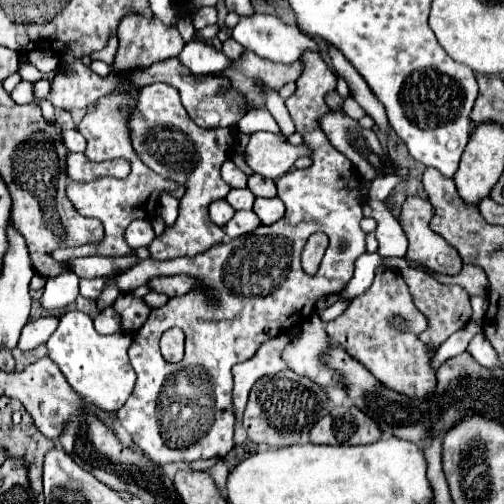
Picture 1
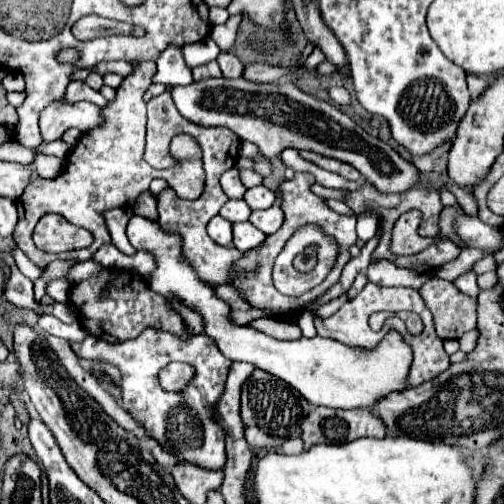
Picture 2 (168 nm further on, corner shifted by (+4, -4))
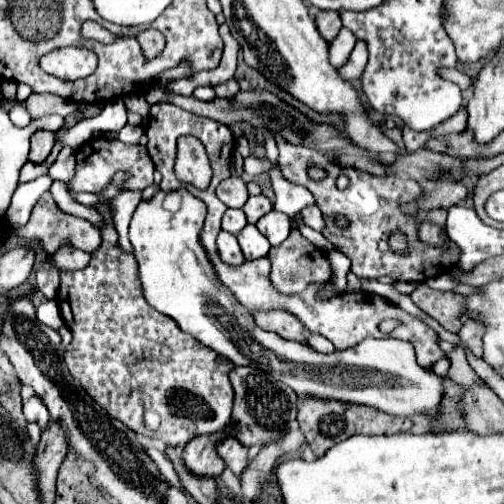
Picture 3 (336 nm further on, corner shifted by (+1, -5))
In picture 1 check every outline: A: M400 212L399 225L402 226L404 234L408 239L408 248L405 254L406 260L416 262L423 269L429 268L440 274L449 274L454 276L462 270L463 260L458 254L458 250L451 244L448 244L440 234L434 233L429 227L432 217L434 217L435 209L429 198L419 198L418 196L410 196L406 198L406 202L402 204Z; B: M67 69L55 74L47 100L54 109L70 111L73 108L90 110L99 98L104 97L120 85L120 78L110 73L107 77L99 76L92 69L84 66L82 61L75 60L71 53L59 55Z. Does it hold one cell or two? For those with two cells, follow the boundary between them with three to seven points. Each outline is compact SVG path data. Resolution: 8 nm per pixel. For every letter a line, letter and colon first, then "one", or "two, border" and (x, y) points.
A: one
B: one

